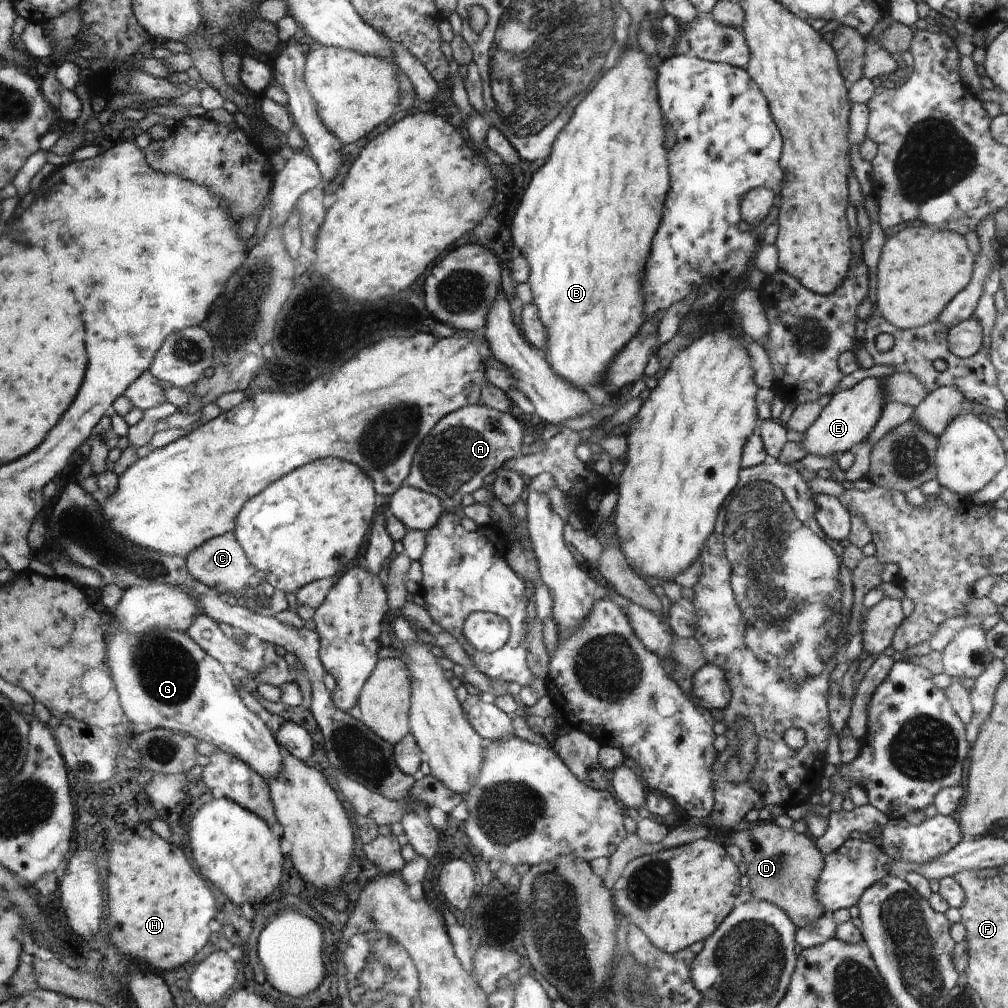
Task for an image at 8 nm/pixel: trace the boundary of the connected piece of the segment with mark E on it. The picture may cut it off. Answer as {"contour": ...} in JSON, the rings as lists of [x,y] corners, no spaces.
{"contour":[[[866,377],[851,389],[834,393],[830,403],[804,433],[804,438],[800,441],[804,452],[822,458],[834,458],[834,452],[853,450],[855,446],[866,441],[886,404],[885,393],[877,381],[874,377]]]}

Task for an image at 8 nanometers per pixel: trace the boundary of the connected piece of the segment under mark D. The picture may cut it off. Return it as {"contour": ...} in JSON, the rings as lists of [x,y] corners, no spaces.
{"contour":[[[776,823],[750,824],[752,828],[746,828],[740,832],[732,833],[732,842],[740,848],[743,856],[742,866],[745,867],[745,878],[751,890],[752,898],[757,901],[769,902],[783,909],[796,928],[806,926],[810,922],[816,922],[822,916],[822,905],[817,900],[817,888],[820,876],[822,876],[822,866],[825,866],[825,858],[822,858],[819,847],[814,844],[808,835],[796,833],[792,829],[778,828]]]}

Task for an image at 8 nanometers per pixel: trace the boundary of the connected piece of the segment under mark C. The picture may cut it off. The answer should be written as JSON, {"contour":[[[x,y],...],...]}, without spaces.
{"contour":[[[235,532],[211,538],[202,547],[191,552],[186,557],[189,571],[202,582],[208,582],[210,578],[216,580],[216,584],[212,588],[220,590],[223,596],[232,595],[242,600],[250,592],[250,586],[254,582],[254,572],[256,570],[246,553],[243,552],[243,548],[240,546],[240,539]]]}

